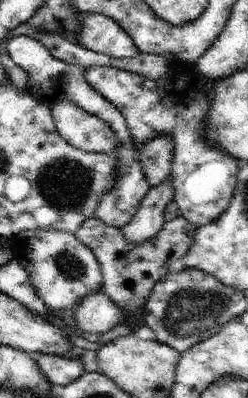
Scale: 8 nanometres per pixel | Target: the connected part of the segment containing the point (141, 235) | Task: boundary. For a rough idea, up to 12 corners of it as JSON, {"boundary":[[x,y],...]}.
{"boundary":[[172,178],[150,188],[121,228],[127,242],[154,238],[174,200]]}

